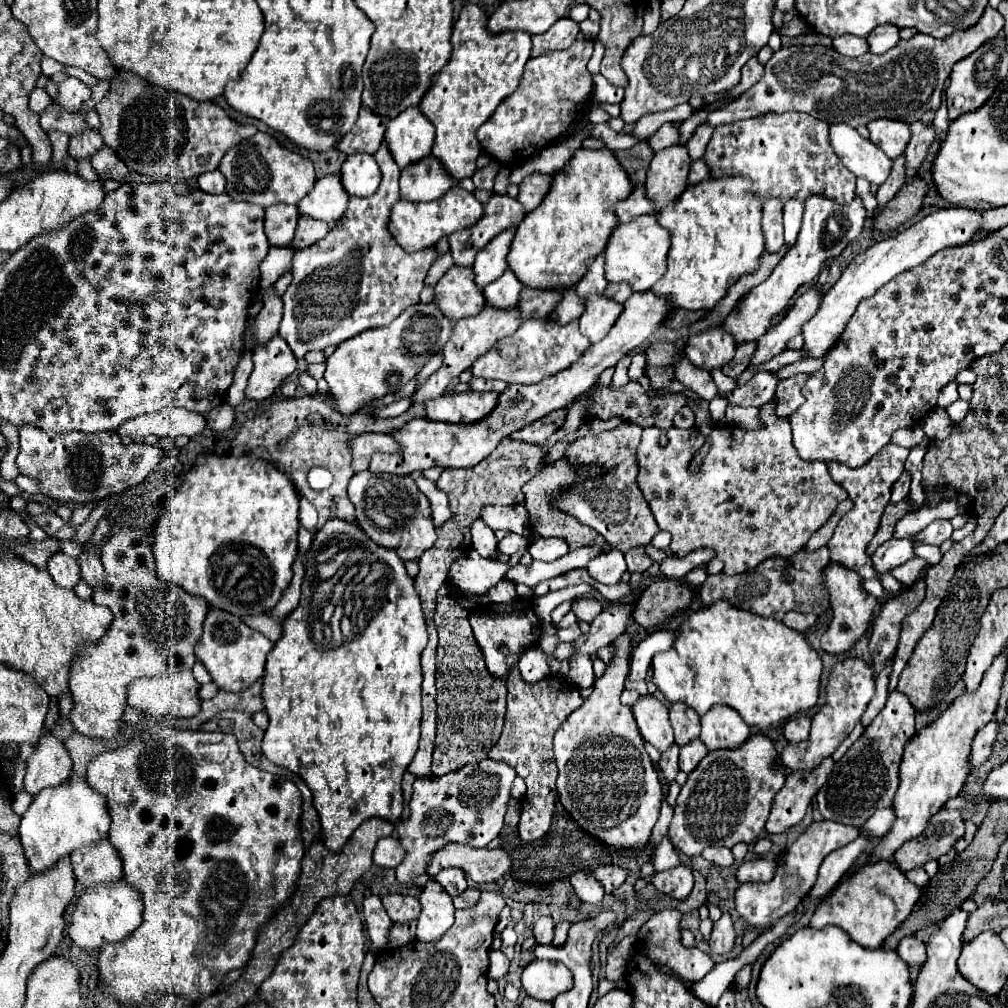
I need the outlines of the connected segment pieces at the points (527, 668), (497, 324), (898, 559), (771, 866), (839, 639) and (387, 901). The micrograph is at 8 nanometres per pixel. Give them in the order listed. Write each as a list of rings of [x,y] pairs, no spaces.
[[[532,647],[528,651],[522,653],[520,661],[518,661],[518,669],[520,669],[520,675],[526,683],[536,683],[544,677],[550,675],[550,667],[548,667],[548,661],[546,661],[546,655]]]
[[[484,307],[476,317],[466,317],[466,319],[460,319],[456,321],[456,327],[452,331],[452,339],[448,339],[446,343],[446,351],[444,351],[444,361],[442,361],[442,367],[430,375],[430,379],[420,385],[416,389],[416,393],[412,395],[412,405],[424,405],[426,399],[436,399],[436,397],[442,397],[448,383],[458,377],[464,369],[470,369],[472,363],[482,357],[498,339],[502,337],[508,337],[508,335],[514,335],[516,329],[520,327],[520,313],[514,309],[510,311],[500,311],[500,309],[494,309],[494,307]]]
[[[890,539],[872,553],[872,565],[876,565],[876,571],[880,571],[880,583],[888,595],[896,595],[896,581],[892,575],[888,575],[888,571],[892,571],[892,567],[902,565],[912,557],[914,557],[912,539],[900,539],[900,541]]]
[[[752,859],[746,861],[738,867],[738,881],[740,883],[748,883],[748,881],[770,881],[772,875],[776,873],[776,861],[768,861],[768,859]]]
[[[830,563],[824,569],[824,581],[826,581],[826,587],[830,589],[830,607],[834,611],[834,615],[832,615],[832,621],[826,629],[826,633],[820,637],[820,647],[822,647],[822,651],[832,653],[832,655],[844,655],[850,649],[854,649],[858,639],[870,627],[872,613],[874,613],[874,607],[878,601],[860,589],[862,577],[856,575],[854,571],[844,569],[842,565],[836,567],[836,563]]]
[[[386,895],[382,903],[394,923],[408,923],[420,915],[420,901],[412,895]]]

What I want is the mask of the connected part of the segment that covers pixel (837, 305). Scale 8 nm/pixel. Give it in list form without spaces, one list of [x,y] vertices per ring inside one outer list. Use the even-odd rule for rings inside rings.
[[[964,207],[938,209],[938,211],[930,213],[928,217],[920,219],[918,223],[914,223],[912,227],[900,231],[896,237],[874,243],[872,247],[868,247],[860,255],[856,255],[850,261],[850,265],[846,267],[846,271],[842,273],[842,277],[838,279],[838,283],[822,297],[820,307],[814,313],[814,317],[808,323],[804,323],[804,327],[802,327],[802,337],[804,337],[802,357],[804,359],[806,357],[814,357],[814,359],[824,357],[834,347],[840,333],[846,329],[850,317],[854,315],[854,311],[862,299],[872,297],[882,285],[886,285],[898,273],[924,263],[924,259],[932,257],[940,249],[962,245],[962,243],[970,241],[972,235],[978,231],[980,223],[982,223],[982,213],[976,209],[964,209]]]

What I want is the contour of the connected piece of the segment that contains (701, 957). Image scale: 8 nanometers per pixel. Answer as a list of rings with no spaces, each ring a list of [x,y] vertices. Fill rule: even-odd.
[[[676,909],[658,911],[658,913],[650,915],[650,919],[640,927],[638,939],[648,939],[648,947],[652,947],[652,959],[660,959],[660,963],[664,963],[664,967],[672,969],[680,979],[696,983],[696,981],[702,981],[704,975],[714,967],[714,961],[708,953],[704,953],[700,949],[686,949],[680,943],[680,921],[682,921],[682,913]]]

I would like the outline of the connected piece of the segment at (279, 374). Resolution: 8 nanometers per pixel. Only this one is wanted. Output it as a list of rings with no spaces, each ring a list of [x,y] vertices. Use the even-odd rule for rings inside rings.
[[[278,335],[268,345],[256,347],[252,361],[254,371],[248,379],[246,399],[254,401],[270,399],[282,381],[296,371],[296,357],[292,355],[288,343]]]

